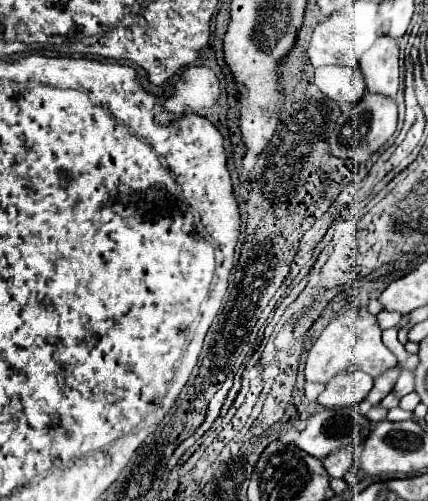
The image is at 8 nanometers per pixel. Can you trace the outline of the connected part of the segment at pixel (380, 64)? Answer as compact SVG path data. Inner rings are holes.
M379 36L361 58L361 72L369 92L395 96L399 86L399 42Z

